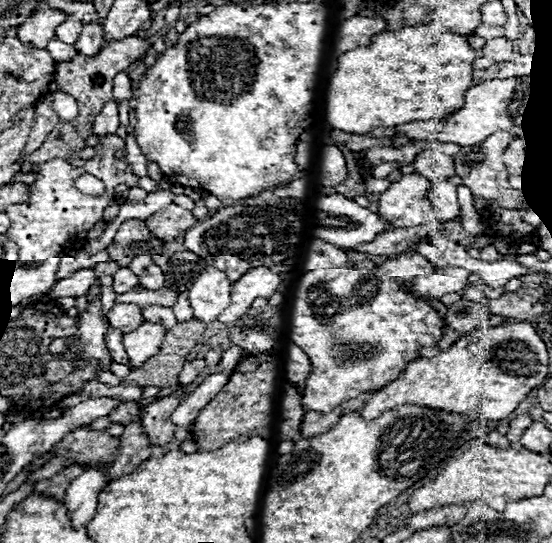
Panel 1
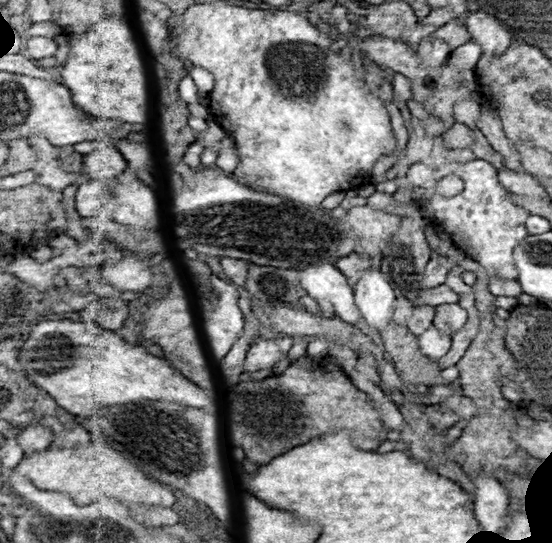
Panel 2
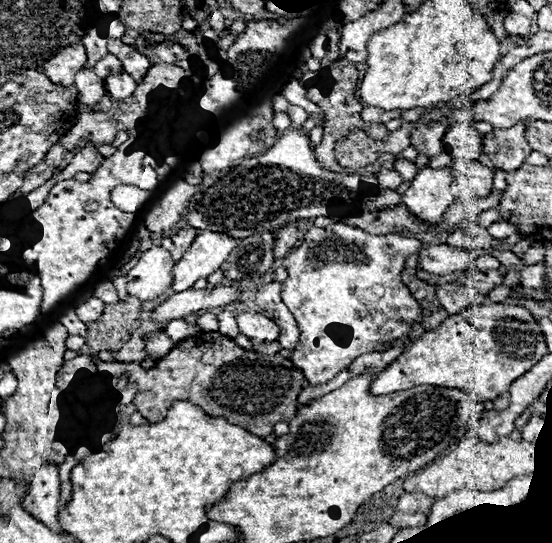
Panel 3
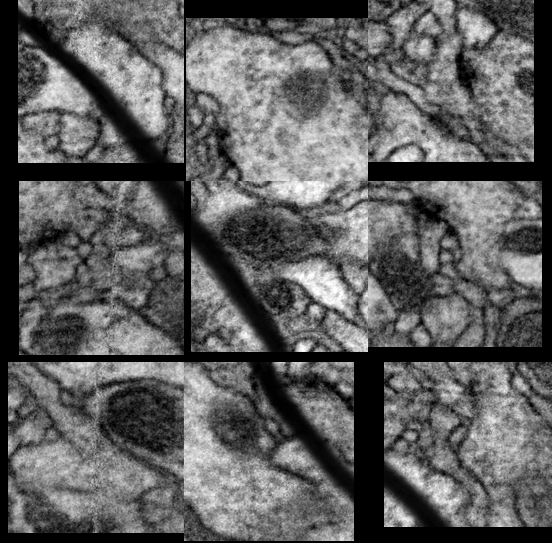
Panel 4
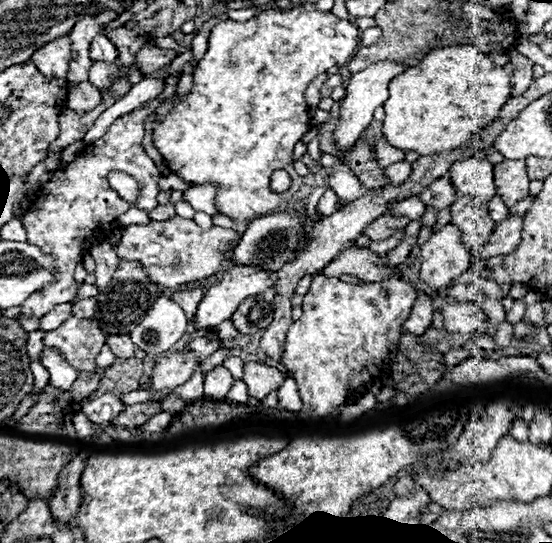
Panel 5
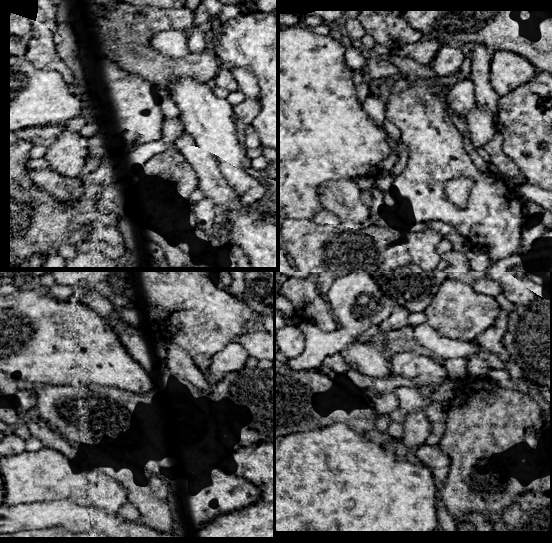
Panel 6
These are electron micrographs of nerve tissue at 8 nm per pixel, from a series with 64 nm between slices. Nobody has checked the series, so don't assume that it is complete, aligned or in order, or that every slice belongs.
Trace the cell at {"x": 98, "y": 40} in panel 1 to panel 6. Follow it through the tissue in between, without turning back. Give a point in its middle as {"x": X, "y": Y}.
{"x": 460, "y": 95}

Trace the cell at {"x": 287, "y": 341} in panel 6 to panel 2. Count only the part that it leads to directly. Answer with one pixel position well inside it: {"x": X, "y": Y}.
{"x": 317, "y": 347}

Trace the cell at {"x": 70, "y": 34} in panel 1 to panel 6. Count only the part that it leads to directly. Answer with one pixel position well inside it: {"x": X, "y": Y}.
{"x": 448, "y": 60}

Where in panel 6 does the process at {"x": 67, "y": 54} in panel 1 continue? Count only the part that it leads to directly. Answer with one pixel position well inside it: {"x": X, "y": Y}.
{"x": 481, "y": 125}

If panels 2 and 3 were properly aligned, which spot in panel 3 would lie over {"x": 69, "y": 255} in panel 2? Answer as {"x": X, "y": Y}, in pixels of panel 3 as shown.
{"x": 496, "y": 238}

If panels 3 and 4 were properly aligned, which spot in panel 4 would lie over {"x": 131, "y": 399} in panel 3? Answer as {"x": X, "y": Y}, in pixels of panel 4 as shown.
{"x": 405, "y": 425}

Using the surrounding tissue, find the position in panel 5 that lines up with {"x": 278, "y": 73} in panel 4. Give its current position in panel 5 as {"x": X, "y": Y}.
{"x": 257, "y": 48}

